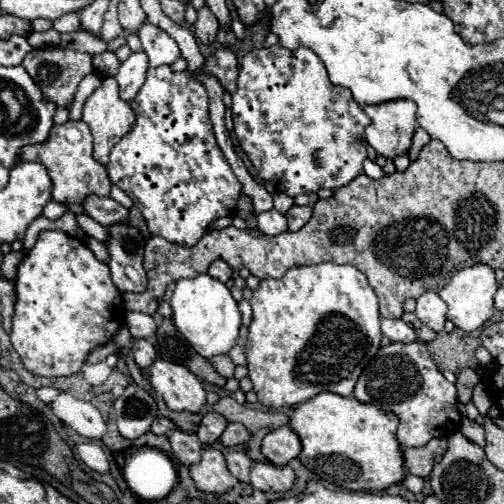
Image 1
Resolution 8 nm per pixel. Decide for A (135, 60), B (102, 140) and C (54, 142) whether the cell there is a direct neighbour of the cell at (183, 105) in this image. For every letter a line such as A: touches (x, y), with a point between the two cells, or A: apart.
A: touches (141, 86)
B: touches (125, 134)
C: touches (108, 175)

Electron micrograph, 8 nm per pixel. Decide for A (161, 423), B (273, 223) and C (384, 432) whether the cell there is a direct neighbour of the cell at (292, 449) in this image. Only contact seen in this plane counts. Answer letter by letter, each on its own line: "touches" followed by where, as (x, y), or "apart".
A: apart
B: apart
C: touches (298, 436)

